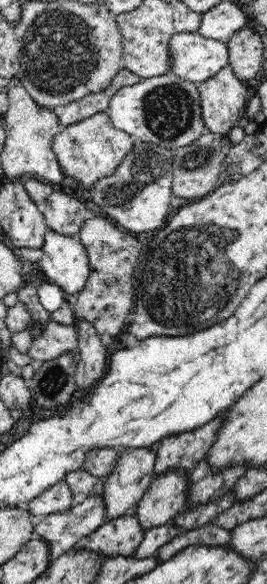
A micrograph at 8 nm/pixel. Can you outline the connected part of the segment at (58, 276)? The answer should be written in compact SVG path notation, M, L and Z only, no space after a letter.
M48 229L42 252L43 255L39 261L40 269L44 271L48 281L61 287L66 295L77 295L84 289L89 276L89 259L88 252L78 237L60 235Z

